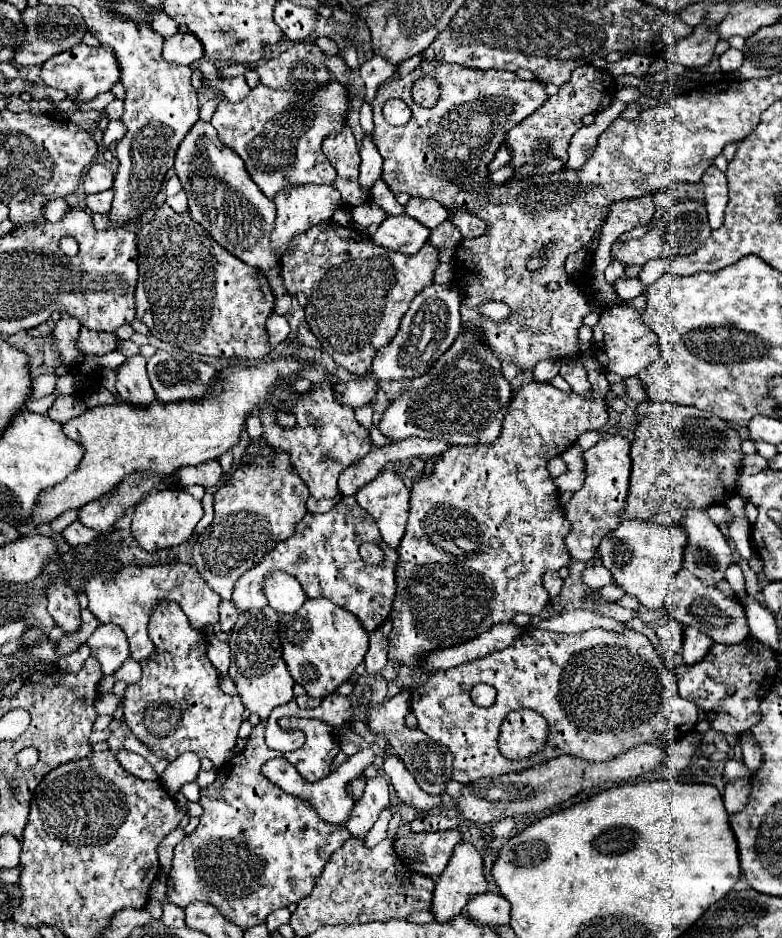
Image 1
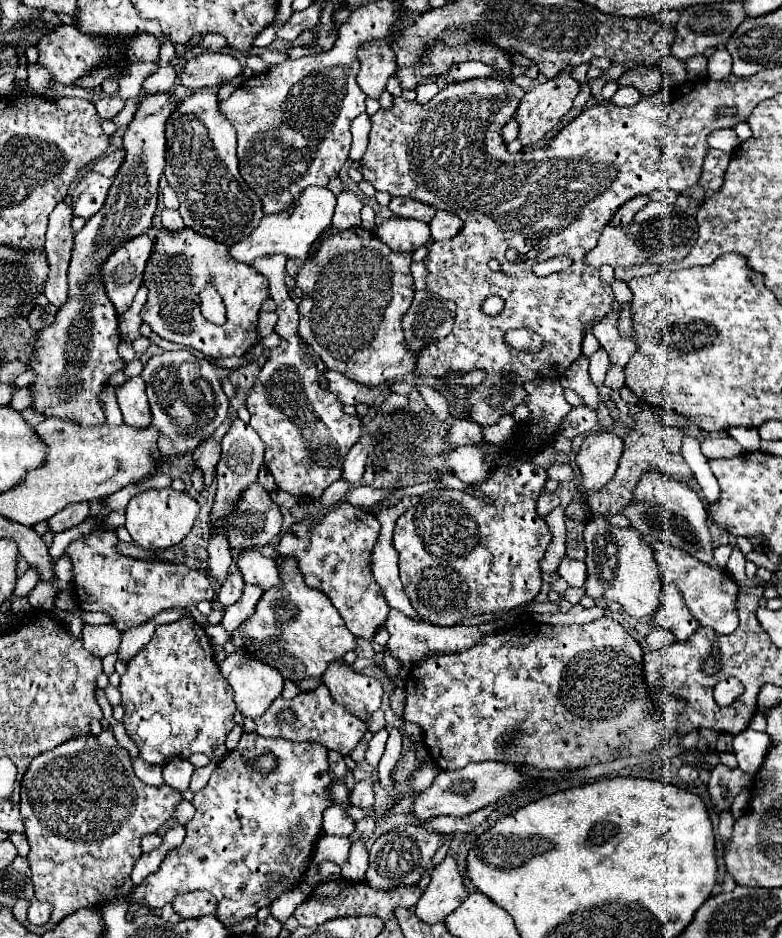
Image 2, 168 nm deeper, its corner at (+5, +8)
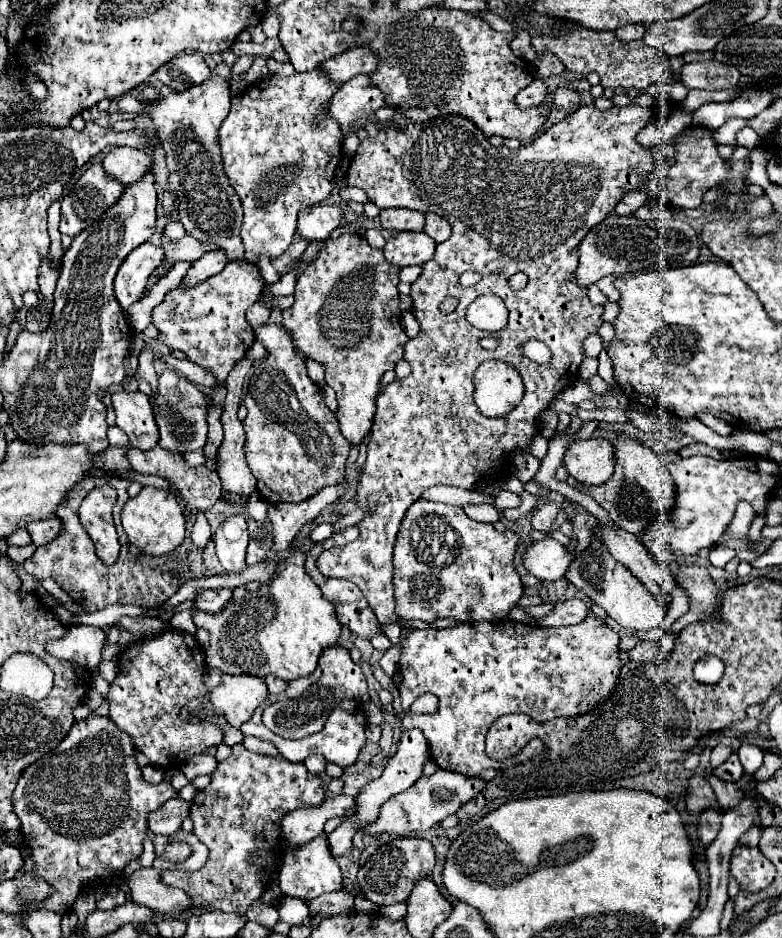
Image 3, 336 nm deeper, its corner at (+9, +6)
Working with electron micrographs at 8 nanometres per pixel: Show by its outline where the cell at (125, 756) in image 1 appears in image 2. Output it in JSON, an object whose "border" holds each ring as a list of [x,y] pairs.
{"border":[[[139,756],[131,758],[133,762],[133,770],[137,774],[139,780],[151,784],[151,786],[161,786],[163,784],[163,776],[161,776],[161,766],[151,766],[147,762],[143,762]]]}

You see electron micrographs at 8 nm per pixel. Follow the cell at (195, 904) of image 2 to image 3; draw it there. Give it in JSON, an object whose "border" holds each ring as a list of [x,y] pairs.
{"border":[[[155,868],[135,870],[127,884],[137,904],[145,904],[147,908],[167,916],[175,916],[191,904],[191,898],[183,890],[161,884],[161,872]]]}

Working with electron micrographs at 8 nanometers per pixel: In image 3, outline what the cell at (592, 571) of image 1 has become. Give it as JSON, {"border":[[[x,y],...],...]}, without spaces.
{"border":[[[547,536],[545,540],[531,544],[521,556],[521,562],[527,572],[539,580],[559,580],[565,578],[565,572],[573,562],[573,554],[563,544]]]}

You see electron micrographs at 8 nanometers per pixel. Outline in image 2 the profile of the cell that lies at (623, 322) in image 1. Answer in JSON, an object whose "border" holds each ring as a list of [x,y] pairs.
{"border":[[[611,310],[601,322],[595,324],[595,338],[607,350],[611,364],[625,366],[629,358],[637,352],[637,342],[631,336],[621,336],[617,328],[617,312]]]}

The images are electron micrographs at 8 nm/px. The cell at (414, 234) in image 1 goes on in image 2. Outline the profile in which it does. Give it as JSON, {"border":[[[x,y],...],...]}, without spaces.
{"border":[[[385,218],[375,234],[395,252],[411,252],[429,242],[429,224],[405,218]]]}

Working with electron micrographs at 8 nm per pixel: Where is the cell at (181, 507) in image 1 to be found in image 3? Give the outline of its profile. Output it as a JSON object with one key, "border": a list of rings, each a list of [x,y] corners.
{"border":[[[143,486],[135,498],[129,498],[121,510],[121,524],[131,544],[141,548],[145,554],[161,556],[175,550],[185,538],[185,514],[177,496],[155,486]]]}

